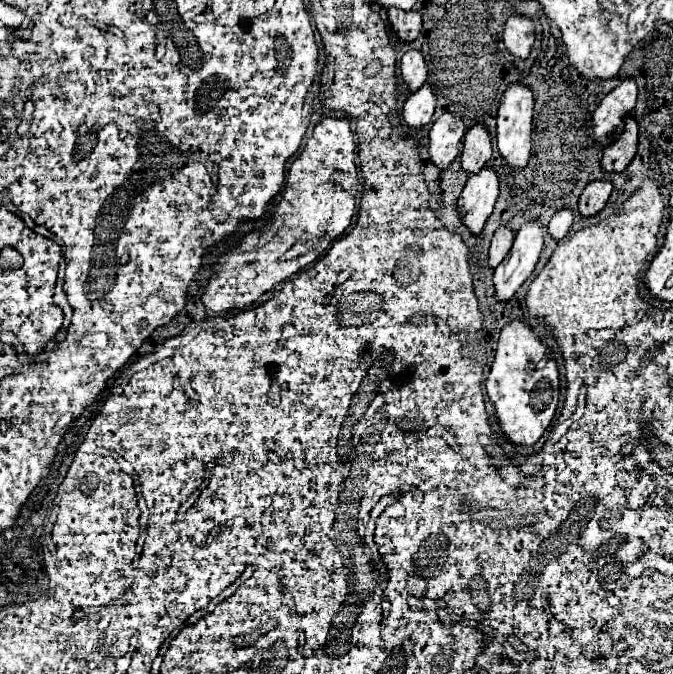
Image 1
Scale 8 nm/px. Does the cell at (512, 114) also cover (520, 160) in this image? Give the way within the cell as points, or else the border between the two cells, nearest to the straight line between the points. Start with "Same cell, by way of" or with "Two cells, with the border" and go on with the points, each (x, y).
Same cell, by way of (519, 123)

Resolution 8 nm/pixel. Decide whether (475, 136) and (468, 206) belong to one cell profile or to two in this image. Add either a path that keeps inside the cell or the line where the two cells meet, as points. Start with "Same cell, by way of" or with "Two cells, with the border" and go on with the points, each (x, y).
Two cells, with the border (469, 174), (479, 173), (488, 164)

